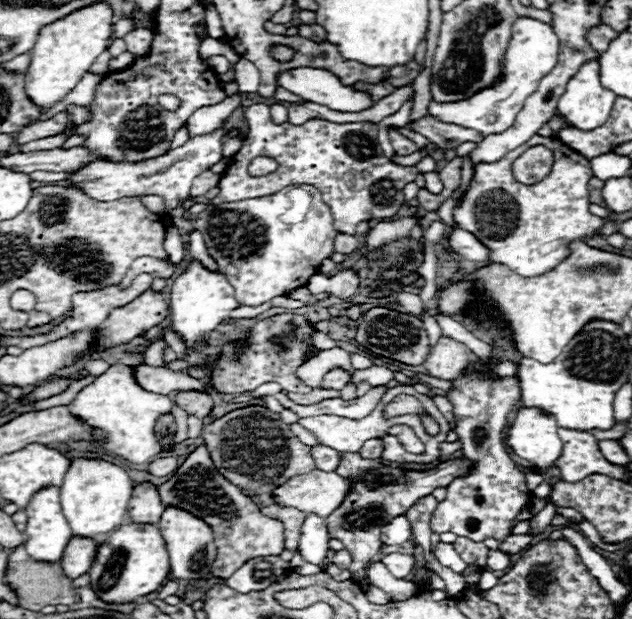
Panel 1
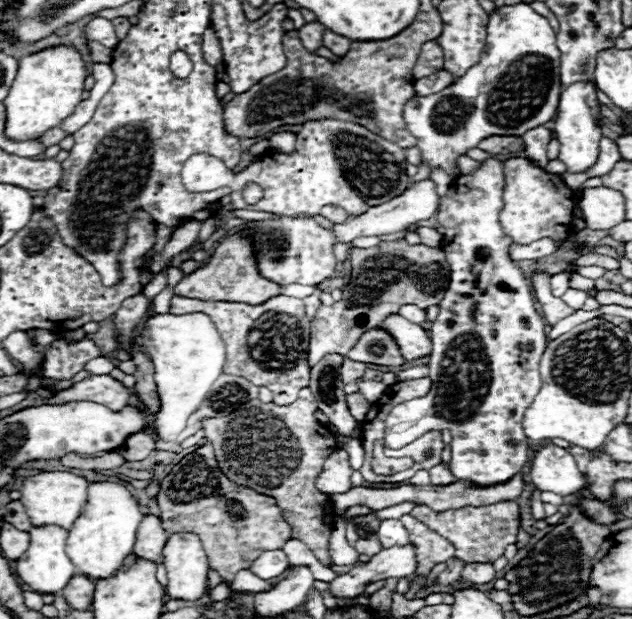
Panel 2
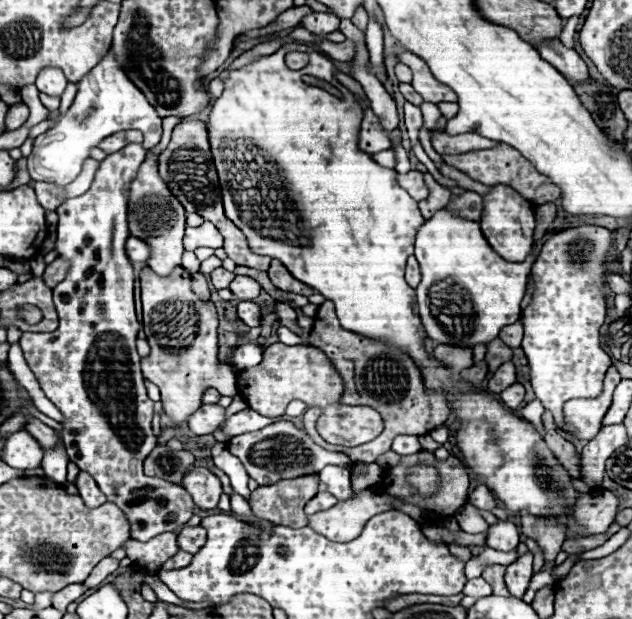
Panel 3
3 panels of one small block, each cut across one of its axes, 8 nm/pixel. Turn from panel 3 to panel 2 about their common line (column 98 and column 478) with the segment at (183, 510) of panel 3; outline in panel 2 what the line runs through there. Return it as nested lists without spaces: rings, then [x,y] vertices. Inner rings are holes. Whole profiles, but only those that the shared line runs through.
[[[496,156],[480,162],[474,174],[460,174],[452,180],[446,196],[440,198],[436,212],[438,224],[444,228],[442,250],[450,264],[450,284],[444,300],[438,304],[440,312],[430,328],[432,354],[430,354],[430,392],[422,398],[414,398],[392,408],[386,418],[384,446],[402,448],[424,432],[450,430],[450,472],[458,480],[468,480],[474,486],[494,486],[508,482],[518,474],[530,454],[530,442],[522,428],[526,408],[534,402],[542,388],[540,380],[540,358],[546,350],[546,324],[536,310],[536,300],[530,282],[524,278],[514,262],[508,262],[510,238],[504,236],[498,222],[498,214],[504,206],[504,162]]]

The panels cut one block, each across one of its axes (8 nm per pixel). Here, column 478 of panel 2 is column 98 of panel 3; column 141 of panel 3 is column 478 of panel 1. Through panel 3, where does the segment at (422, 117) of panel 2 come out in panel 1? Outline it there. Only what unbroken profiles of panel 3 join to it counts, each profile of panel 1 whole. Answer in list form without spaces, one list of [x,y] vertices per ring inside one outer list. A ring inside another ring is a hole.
[[[520,16],[512,26],[512,36],[506,46],[506,54],[502,58],[504,76],[496,84],[470,96],[468,100],[442,102],[442,104],[432,100],[428,106],[428,116],[436,118],[440,122],[452,122],[452,124],[460,124],[460,126],[478,130],[484,136],[504,132],[514,124],[516,114],[524,106],[524,100],[532,92],[536,92],[540,78],[544,78],[556,66],[556,62],[558,62],[558,36],[554,34],[552,26],[548,26],[540,20],[534,20],[534,18]]]

